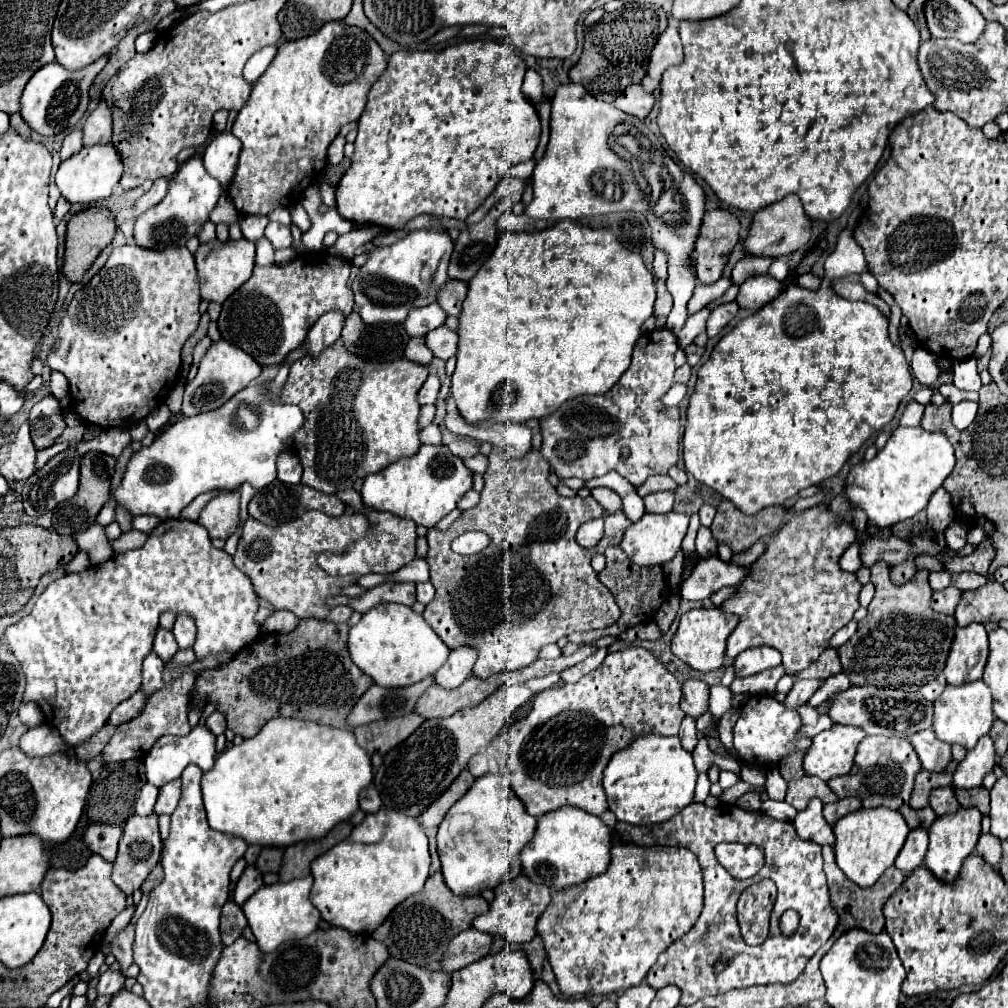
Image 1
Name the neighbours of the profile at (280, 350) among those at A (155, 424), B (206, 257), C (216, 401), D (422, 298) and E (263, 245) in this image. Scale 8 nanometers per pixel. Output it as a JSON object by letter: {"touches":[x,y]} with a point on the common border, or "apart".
{"A":"apart","B":{"touches":[241,285]},"C":{"touches":[246,352]},"D":{"touches":[353,296]},"E":{"touches":[264,265]}}

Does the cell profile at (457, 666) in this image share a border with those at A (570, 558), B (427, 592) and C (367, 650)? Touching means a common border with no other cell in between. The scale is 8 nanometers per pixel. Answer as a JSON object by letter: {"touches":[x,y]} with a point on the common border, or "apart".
{"A":{"touches":[473,649]},"B":"apart","C":{"touches":[444,663]}}

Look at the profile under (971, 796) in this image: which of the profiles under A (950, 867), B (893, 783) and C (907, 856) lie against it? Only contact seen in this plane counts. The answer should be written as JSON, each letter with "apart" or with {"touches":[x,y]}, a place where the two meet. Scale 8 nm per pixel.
{"A":{"touches":[973,807]},"B":"apart","C":"apart"}

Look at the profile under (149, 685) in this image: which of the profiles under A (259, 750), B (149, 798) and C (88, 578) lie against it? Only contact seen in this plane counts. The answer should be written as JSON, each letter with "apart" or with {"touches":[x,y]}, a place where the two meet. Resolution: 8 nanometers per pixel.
{"A":"apart","B":"apart","C":{"touches":[141,670]}}

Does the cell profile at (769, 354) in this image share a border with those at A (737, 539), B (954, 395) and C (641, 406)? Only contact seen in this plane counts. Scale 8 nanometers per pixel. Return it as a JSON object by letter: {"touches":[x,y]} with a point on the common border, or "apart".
{"A":{"touches":[746,513]},"B":"apart","C":{"touches":[680,438]}}

